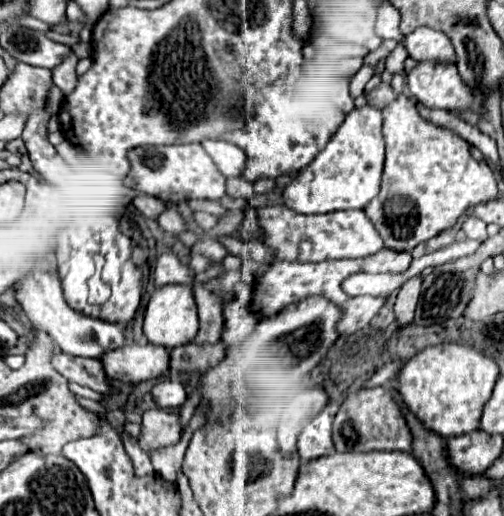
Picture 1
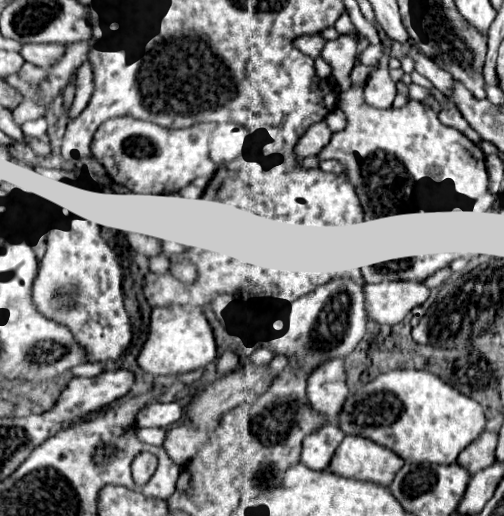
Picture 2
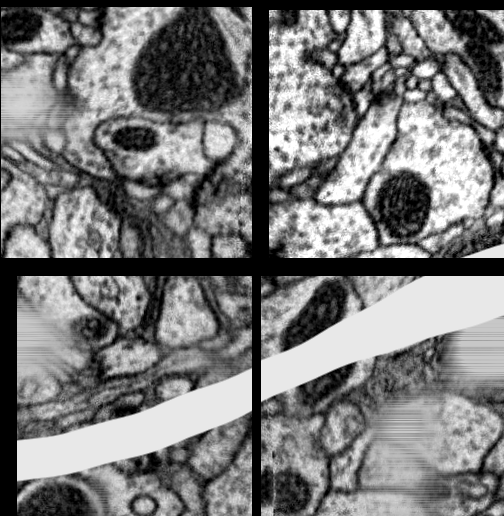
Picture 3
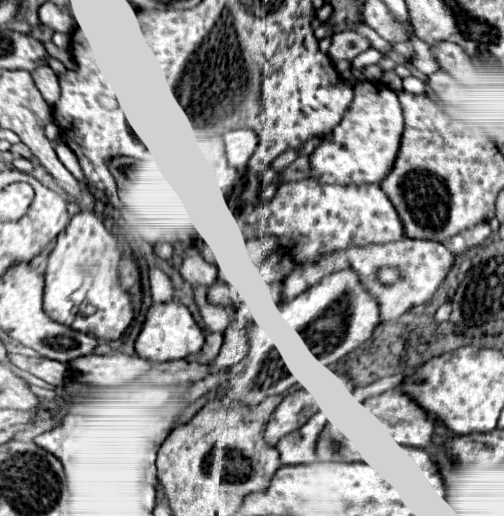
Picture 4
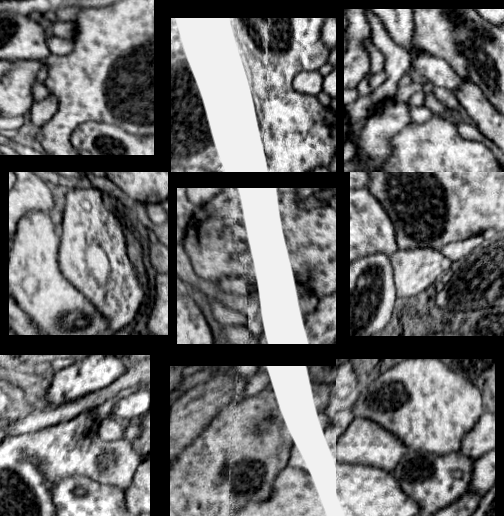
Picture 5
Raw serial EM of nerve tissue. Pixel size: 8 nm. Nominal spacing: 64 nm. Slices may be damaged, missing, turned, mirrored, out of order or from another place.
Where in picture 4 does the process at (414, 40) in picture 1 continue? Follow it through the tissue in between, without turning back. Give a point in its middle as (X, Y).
(455, 62)

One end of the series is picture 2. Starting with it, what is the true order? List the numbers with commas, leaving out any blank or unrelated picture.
2, 5, 3, 4, 1

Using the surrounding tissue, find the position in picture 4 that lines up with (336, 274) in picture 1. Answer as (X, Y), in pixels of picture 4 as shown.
(357, 262)

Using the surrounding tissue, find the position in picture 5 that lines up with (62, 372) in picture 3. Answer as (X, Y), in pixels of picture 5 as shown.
(25, 390)

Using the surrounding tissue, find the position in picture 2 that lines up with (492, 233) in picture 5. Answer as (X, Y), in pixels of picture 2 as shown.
(461, 262)

